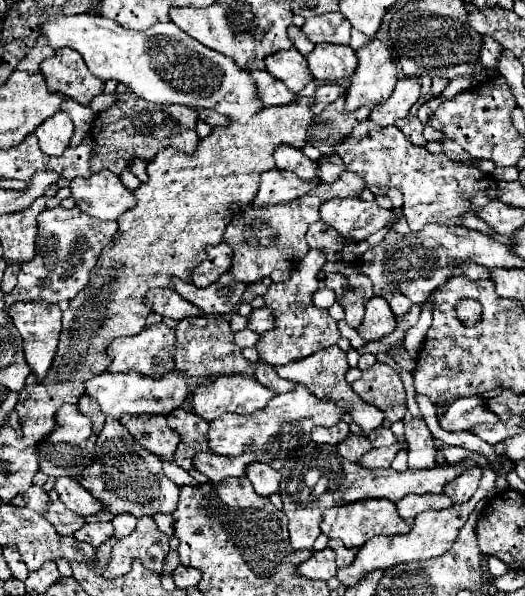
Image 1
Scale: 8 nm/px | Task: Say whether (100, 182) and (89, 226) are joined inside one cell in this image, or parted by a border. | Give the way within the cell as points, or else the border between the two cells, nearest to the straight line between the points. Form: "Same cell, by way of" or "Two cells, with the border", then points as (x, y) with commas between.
Two cells, with the border (77, 206), (83, 213), (87, 213), (91, 217), (102, 220), (117, 220)

